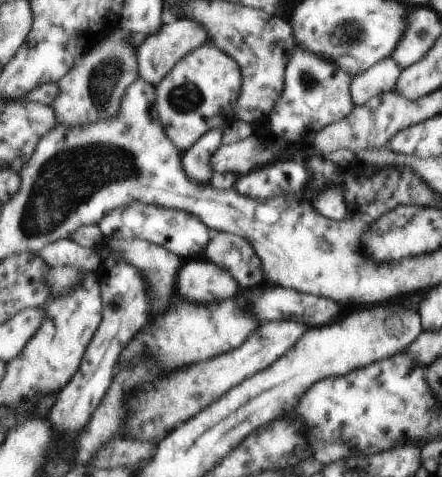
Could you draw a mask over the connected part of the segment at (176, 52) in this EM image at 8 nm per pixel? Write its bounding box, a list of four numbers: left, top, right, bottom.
[137,17,208,86]

